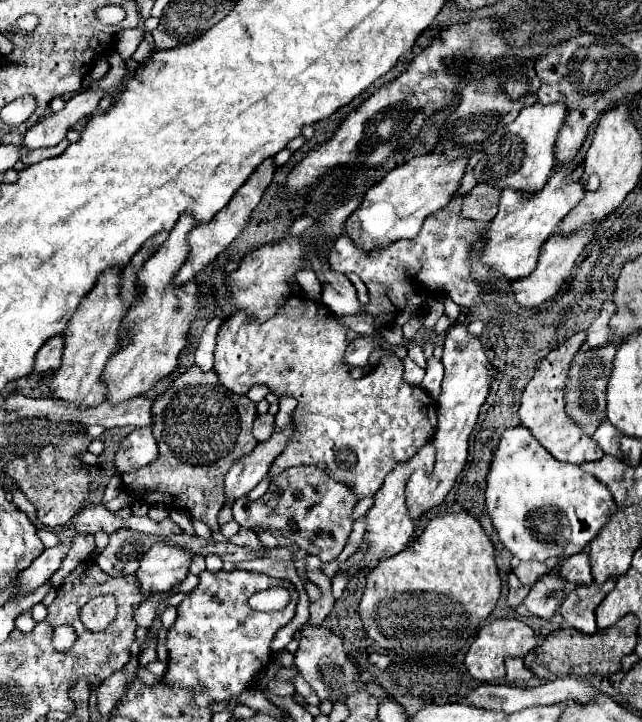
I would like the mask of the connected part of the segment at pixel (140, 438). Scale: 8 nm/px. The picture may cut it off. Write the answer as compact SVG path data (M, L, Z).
M138 427L120 443L116 451L118 473L140 469L158 457L158 445L150 427Z

